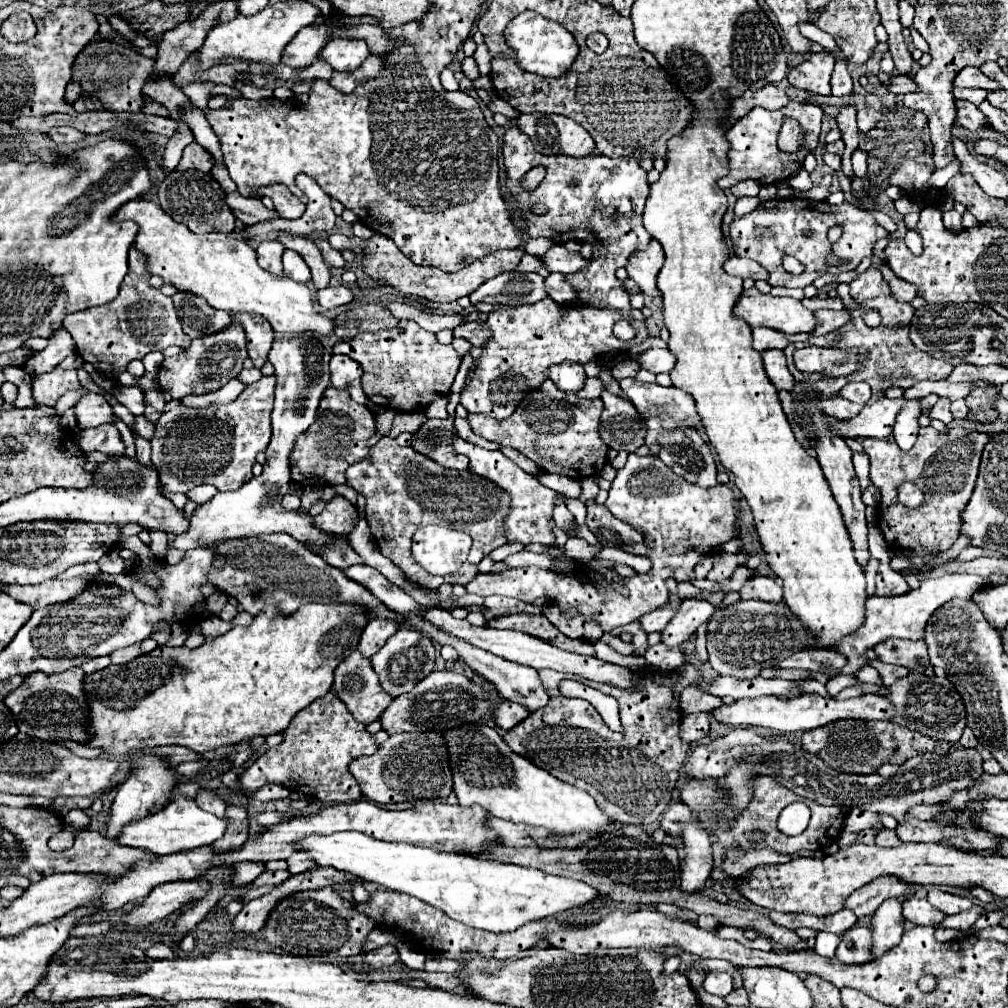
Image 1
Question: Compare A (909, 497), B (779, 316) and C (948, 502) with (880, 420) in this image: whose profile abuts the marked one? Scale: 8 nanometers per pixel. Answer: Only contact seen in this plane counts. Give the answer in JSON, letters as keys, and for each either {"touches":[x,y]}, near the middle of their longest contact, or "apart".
{"A":"apart","B":"apart","C":{"touches":[874,437]}}

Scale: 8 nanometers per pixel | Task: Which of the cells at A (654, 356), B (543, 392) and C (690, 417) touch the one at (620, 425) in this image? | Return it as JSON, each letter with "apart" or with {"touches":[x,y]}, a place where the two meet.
{"A":"apart","B":{"touches":[599,424]},"C":{"touches":[639,413]}}

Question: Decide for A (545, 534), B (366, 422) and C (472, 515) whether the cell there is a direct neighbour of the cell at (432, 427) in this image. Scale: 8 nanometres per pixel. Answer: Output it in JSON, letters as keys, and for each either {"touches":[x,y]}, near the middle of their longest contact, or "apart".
{"A":{"touches":[459,453]},"B":"apart","C":{"touches":[436,461]}}

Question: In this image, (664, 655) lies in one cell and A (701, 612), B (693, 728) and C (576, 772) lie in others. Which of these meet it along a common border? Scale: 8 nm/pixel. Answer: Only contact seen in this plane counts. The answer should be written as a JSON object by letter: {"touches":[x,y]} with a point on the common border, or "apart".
{"A":{"touches":[668,647]},"B":"apart","C":{"touches":[660,671]}}

